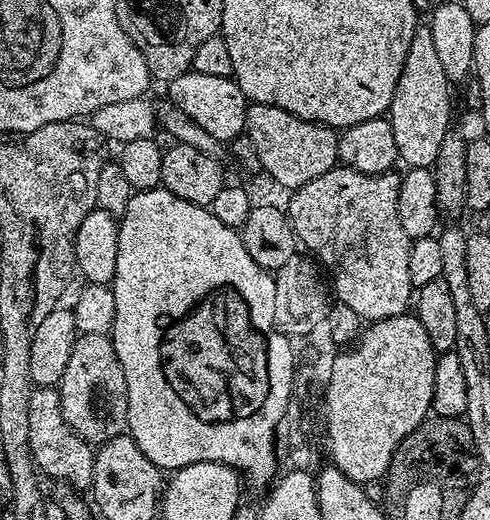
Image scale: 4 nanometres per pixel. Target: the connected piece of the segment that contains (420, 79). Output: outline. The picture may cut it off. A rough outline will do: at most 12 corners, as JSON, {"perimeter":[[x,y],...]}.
{"perimeter":[[429,25],[414,29],[388,113],[398,159],[433,169],[452,126]]}

